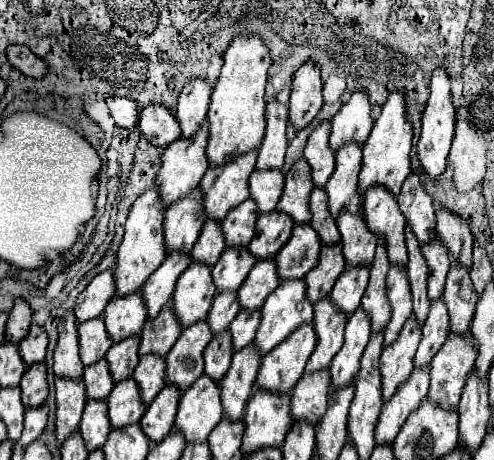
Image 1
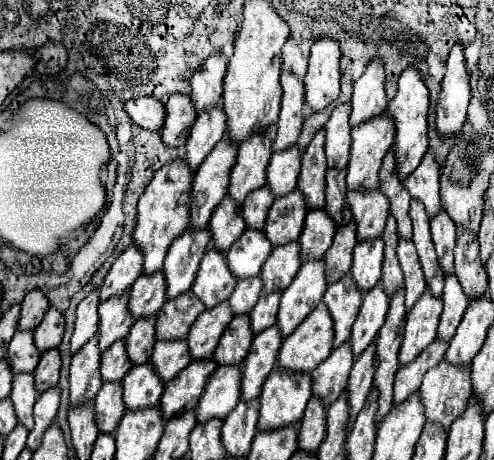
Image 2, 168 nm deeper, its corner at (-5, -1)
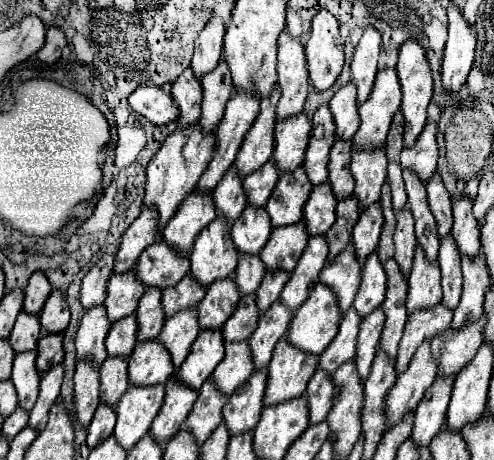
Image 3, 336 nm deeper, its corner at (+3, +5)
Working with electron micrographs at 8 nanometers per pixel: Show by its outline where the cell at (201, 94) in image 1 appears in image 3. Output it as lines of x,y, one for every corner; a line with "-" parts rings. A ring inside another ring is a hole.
212,16
208,26
196,38
196,48
192,56
192,72
196,78
212,72
222,54
222,40
224,40
224,22
218,16

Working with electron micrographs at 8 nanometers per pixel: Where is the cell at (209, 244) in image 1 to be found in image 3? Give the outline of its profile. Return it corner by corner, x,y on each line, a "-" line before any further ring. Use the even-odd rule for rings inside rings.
232,168
224,174
220,184
212,190
212,200
218,216
226,218
228,222
238,220
240,214
244,212
246,194
242,190
242,180
236,180
236,176
232,176

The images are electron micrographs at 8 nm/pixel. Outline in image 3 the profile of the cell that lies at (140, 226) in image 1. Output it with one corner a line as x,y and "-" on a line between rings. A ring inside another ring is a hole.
196,124
188,132
172,132
156,156
146,168
146,192
144,206
156,208
158,212
158,234
164,230
166,222
176,214
184,198
196,188
200,172
208,166
208,156
212,156
212,132
204,136

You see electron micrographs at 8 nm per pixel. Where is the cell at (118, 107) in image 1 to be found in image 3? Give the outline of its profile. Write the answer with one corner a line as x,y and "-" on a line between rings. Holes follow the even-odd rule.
140,86
128,96
128,104
156,126
172,124
176,118
176,104
172,104
172,96
158,86

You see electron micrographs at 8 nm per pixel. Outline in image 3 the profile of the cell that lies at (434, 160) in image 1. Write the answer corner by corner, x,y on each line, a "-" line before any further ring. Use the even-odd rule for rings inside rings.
448,8
448,40
442,60
442,88
444,94
456,96
468,78
474,62
476,34
466,24
458,8

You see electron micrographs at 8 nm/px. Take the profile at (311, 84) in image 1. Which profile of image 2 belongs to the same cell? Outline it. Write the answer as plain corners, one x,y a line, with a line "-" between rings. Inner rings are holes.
322,36
312,44
312,52
308,58
308,72
304,76
306,86
306,104
312,110
324,110
330,102
334,102
340,96
340,46
334,38

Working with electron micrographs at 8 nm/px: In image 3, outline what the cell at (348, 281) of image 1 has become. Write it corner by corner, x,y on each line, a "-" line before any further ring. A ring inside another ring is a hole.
372,204
372,208
368,208
368,212
360,214
354,232
352,232
352,246
356,250
356,258
358,262
366,262
368,254
372,254
378,246
378,238
380,238
380,228
382,228
382,210
380,204

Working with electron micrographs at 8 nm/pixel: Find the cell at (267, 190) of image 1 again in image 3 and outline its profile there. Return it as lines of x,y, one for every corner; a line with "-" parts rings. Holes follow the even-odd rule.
302,112
288,120
276,122
274,128
274,152
272,160
280,172
294,172
304,162
304,150
308,146
312,122

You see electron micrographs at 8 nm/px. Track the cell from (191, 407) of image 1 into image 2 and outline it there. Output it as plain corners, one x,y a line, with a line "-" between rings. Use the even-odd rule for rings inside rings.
220,366
208,380
196,406
198,422
226,418
240,400
240,366

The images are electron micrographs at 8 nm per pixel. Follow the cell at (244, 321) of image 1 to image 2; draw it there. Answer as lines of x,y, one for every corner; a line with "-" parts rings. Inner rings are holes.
264,292
258,300
258,304
254,306
254,310
250,312
250,322
252,322
252,330
254,334
270,328
276,324
276,314
278,314
278,304
280,304
280,292

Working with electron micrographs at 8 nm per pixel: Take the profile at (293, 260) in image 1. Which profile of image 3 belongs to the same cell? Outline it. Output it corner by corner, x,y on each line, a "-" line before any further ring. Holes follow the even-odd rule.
320,184
320,188
312,188
312,194
304,206
304,224
308,236
326,234
336,218
336,198
328,184

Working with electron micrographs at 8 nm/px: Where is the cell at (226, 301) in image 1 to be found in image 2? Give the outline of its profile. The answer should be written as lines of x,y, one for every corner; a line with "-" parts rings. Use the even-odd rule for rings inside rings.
246,278
240,280
234,294
230,296
230,306
234,314
244,314
248,310
252,310
252,306
256,306
258,298
262,294
262,282
260,278

